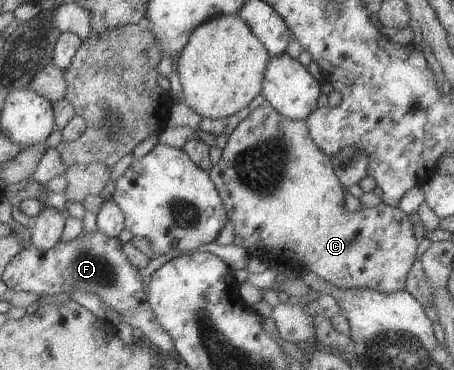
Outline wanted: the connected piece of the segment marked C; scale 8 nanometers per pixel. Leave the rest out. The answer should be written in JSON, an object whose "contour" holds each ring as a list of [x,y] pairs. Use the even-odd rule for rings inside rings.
{"contour":[[[264,103],[250,111],[228,135],[227,143],[221,150],[221,157],[216,164],[209,168],[208,174],[216,192],[220,195],[221,201],[224,203],[225,213],[227,219],[232,223],[235,236],[242,239],[241,246],[245,249],[254,246],[254,249],[250,253],[250,259],[254,256],[260,256],[260,250],[265,250],[265,256],[270,261],[274,261],[275,263],[279,261],[282,263],[282,266],[291,269],[294,275],[298,277],[302,276],[304,272],[310,271],[317,274],[318,277],[323,278],[324,281],[335,284],[343,289],[364,287],[385,293],[404,289],[408,269],[415,261],[414,252],[416,252],[417,246],[416,238],[414,238],[414,234],[412,233],[412,224],[409,216],[404,214],[398,207],[389,207],[384,203],[377,204],[371,208],[360,209],[353,213],[346,211],[343,207],[342,185],[332,170],[330,159],[310,138],[306,120],[286,118],[278,114],[272,106]]]}

